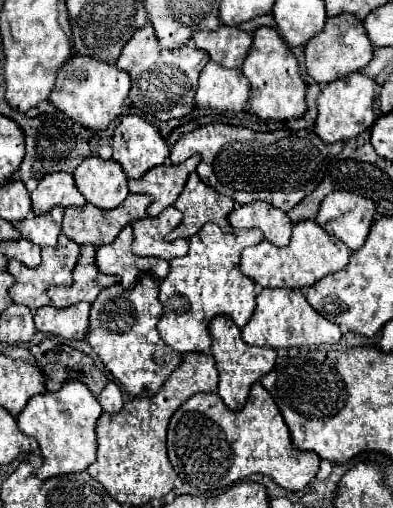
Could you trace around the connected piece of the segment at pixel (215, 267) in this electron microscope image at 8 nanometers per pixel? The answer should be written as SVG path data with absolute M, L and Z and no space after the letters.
M206 224L194 238L190 238L190 250L182 258L170 260L170 274L160 282L160 304L164 308L164 314L158 322L158 332L160 338L178 350L180 354L188 352L210 352L210 322L214 316L230 316L238 328L246 326L254 308L256 308L256 282L252 278L246 278L240 270L240 252L246 246L254 246L262 242L262 232L260 230L236 230L232 234L222 232L220 226L216 224Z

